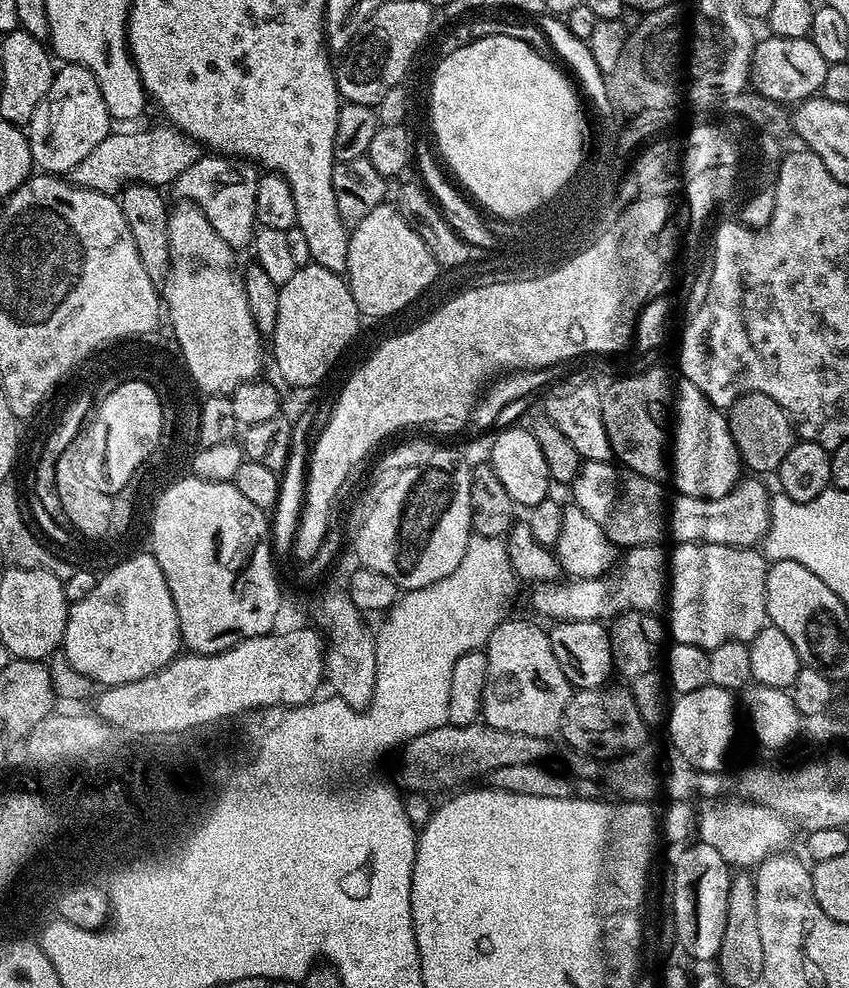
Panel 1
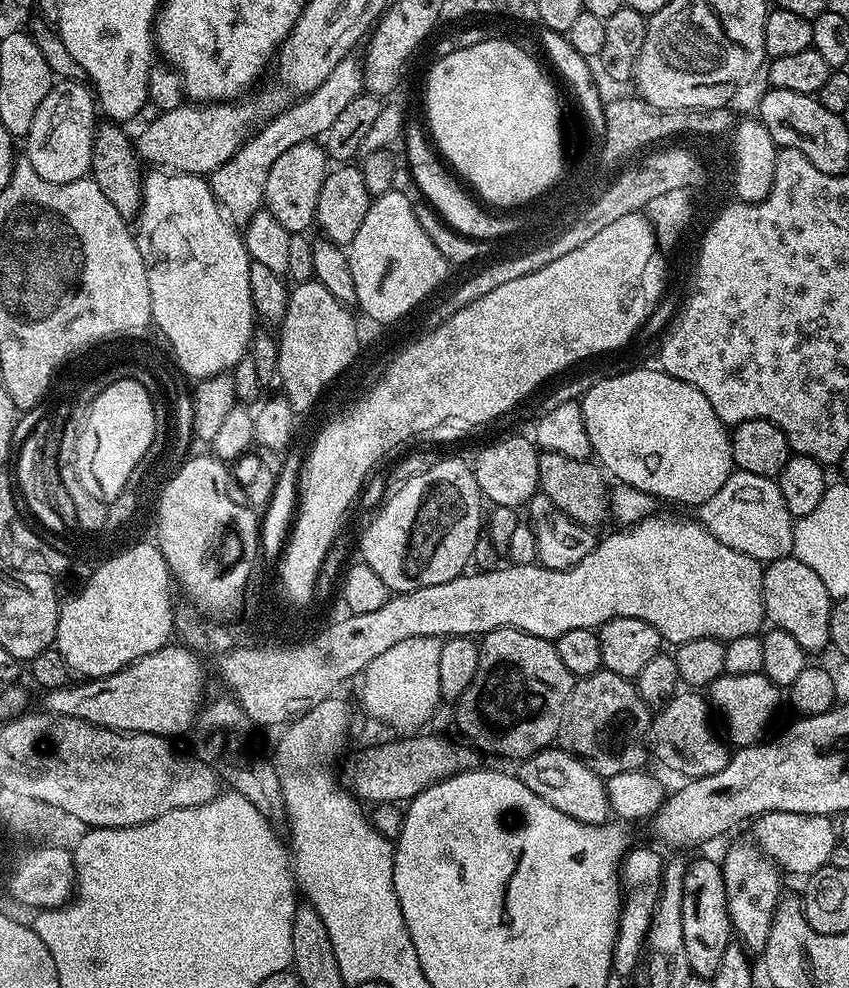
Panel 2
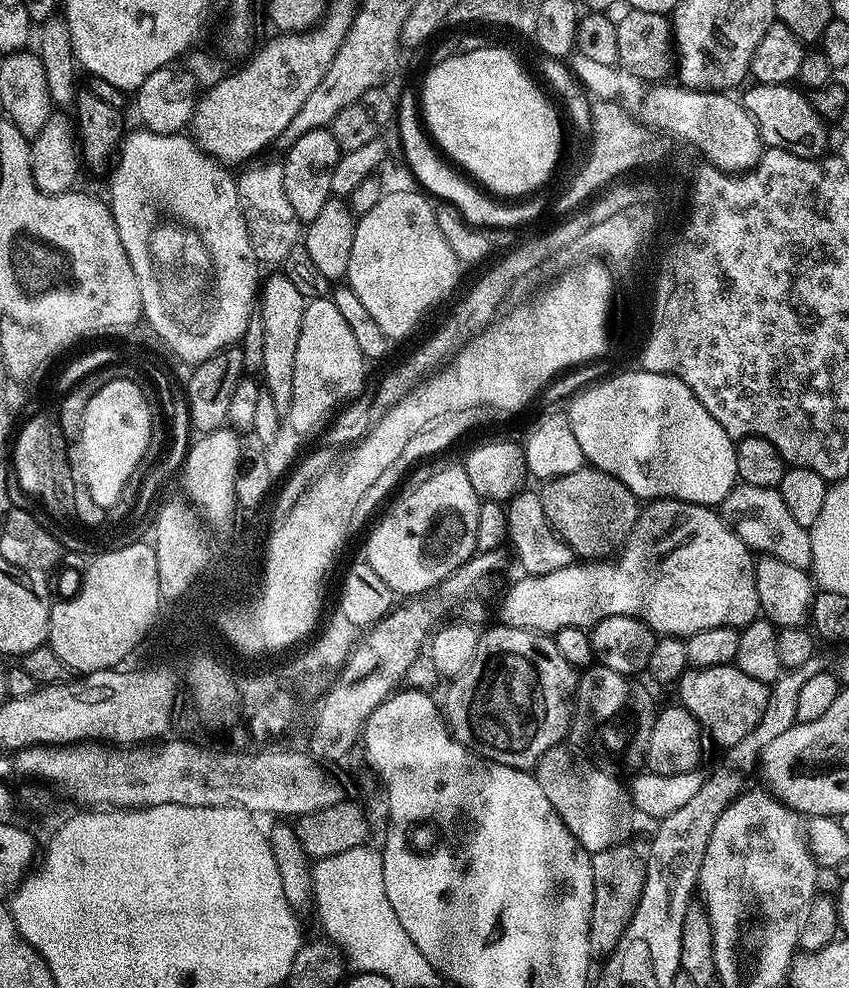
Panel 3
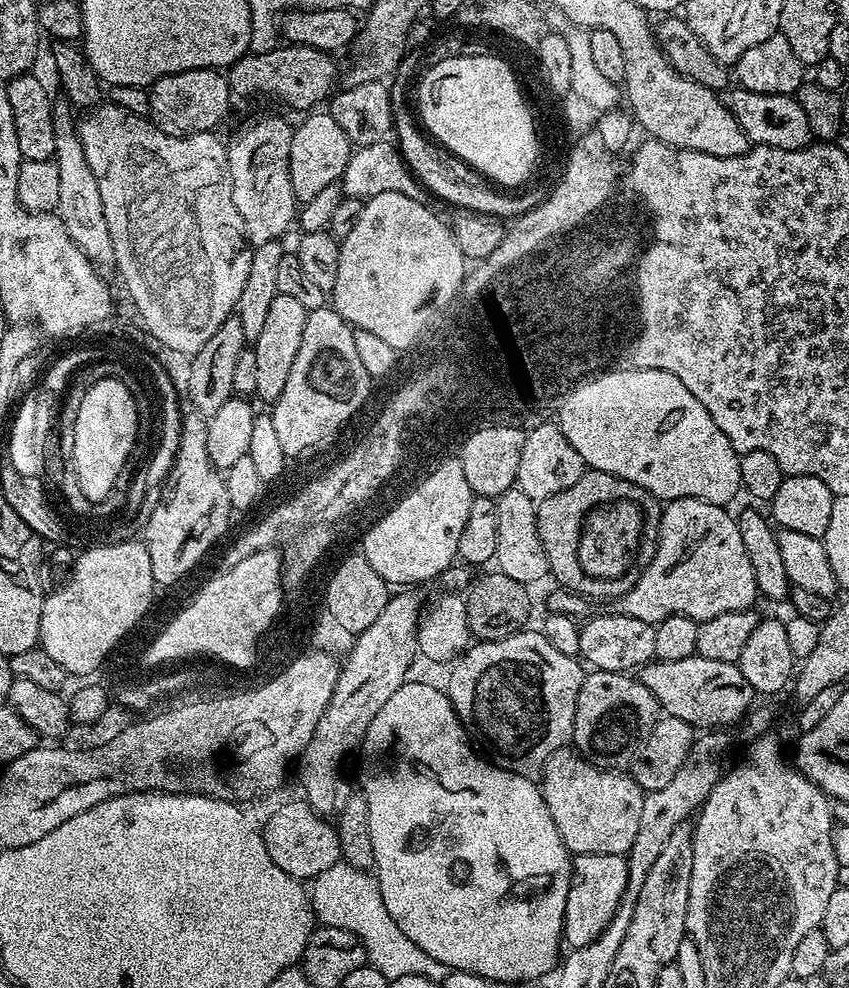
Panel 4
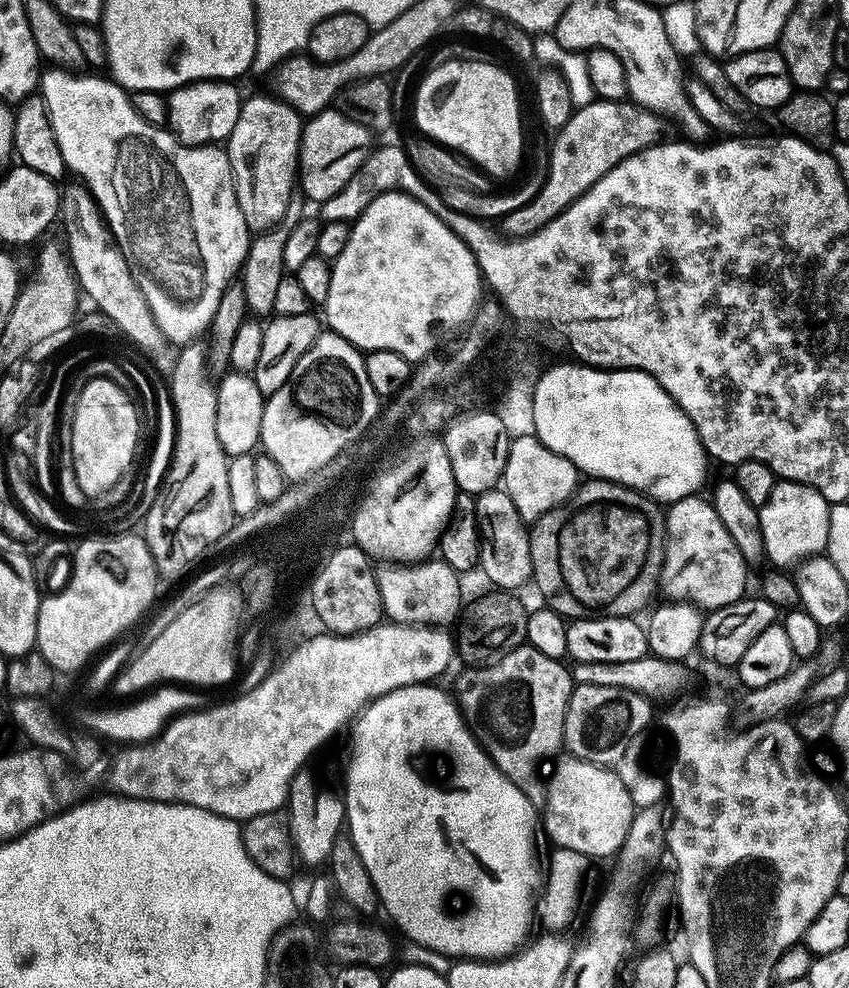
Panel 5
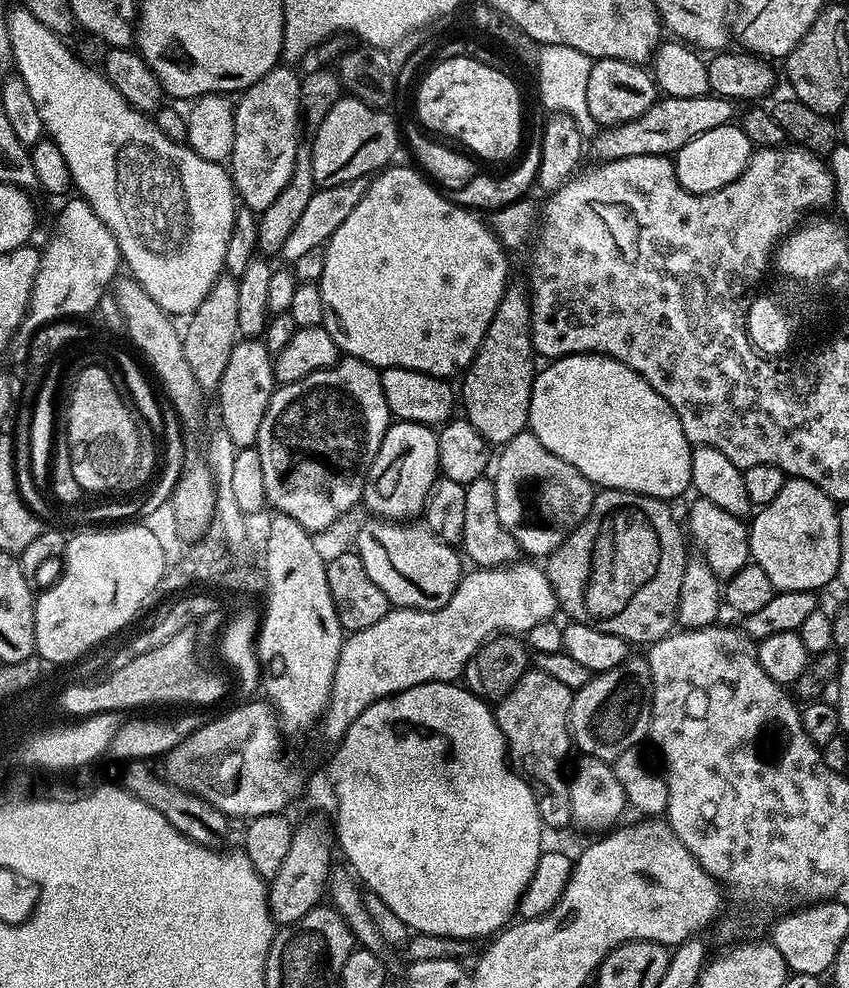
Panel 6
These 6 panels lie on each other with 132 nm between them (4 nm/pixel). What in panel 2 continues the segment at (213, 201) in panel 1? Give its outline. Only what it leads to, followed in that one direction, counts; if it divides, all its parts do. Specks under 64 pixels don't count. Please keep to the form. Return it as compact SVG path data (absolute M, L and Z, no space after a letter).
M355 55L347 56L345 60L338 62L338 66L334 66L334 70L330 70L330 78L326 78L326 82L318 86L318 90L297 99L279 116L265 124L256 135L248 137L232 157L210 174L212 192L228 219L237 226L246 226L250 218L261 211L266 178L273 169L274 162L278 162L278 157L285 150L290 150L290 146L298 146L298 142L323 137L330 130L330 125L338 119L338 113L364 91L363 63Z

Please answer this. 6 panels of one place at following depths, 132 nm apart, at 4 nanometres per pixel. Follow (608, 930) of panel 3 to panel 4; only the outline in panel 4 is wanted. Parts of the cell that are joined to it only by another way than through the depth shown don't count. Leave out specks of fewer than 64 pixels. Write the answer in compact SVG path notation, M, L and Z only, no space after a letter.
M614 854L572 856L572 885L566 898L563 943L569 949L590 946L606 930L622 902L628 881L628 862Z

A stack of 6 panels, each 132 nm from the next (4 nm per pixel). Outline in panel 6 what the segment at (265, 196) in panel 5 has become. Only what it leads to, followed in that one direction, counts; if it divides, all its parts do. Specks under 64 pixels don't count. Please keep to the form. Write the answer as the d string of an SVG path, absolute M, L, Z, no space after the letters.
M292 66L271 68L258 82L239 93L235 101L236 125L230 157L230 175L236 195L245 207L259 214L282 194L294 170L300 128L300 81Z

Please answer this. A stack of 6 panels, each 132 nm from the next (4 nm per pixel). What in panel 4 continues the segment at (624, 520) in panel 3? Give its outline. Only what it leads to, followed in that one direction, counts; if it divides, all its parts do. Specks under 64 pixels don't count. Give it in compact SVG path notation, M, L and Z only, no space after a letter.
M587 469L574 486L537 501L538 538L542 543L543 552L546 554L551 579L564 590L568 590L568 580L576 580L576 576L560 576L560 572L568 572L568 568L572 568L572 572L577 572L578 542L580 541L584 519L588 513L605 504L618 501L634 502L643 499L648 501L651 496L645 488L636 483L606 471Z

